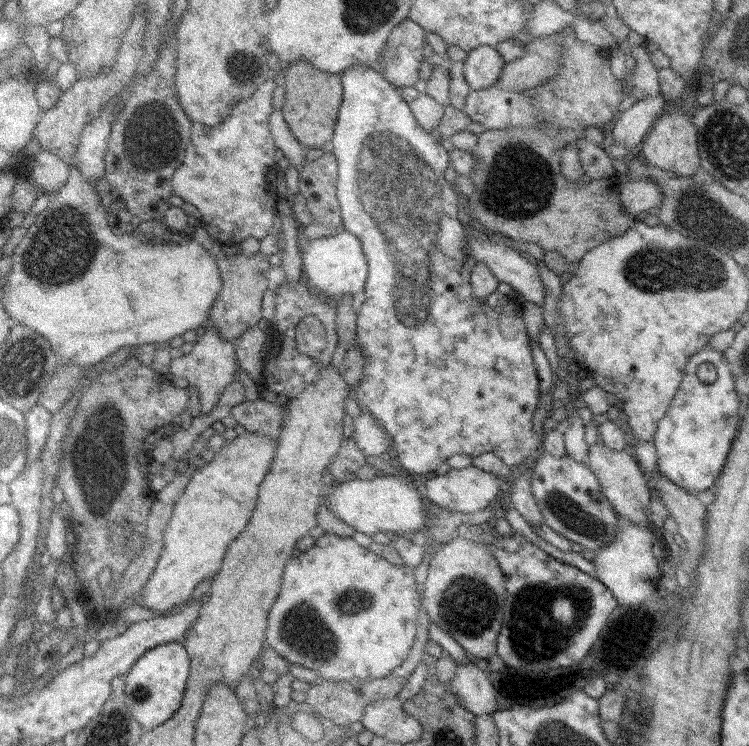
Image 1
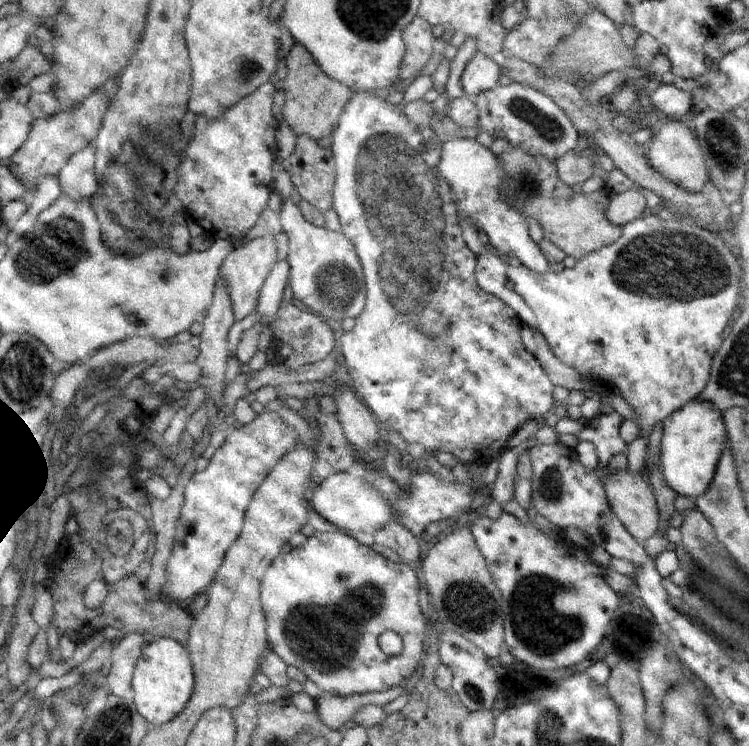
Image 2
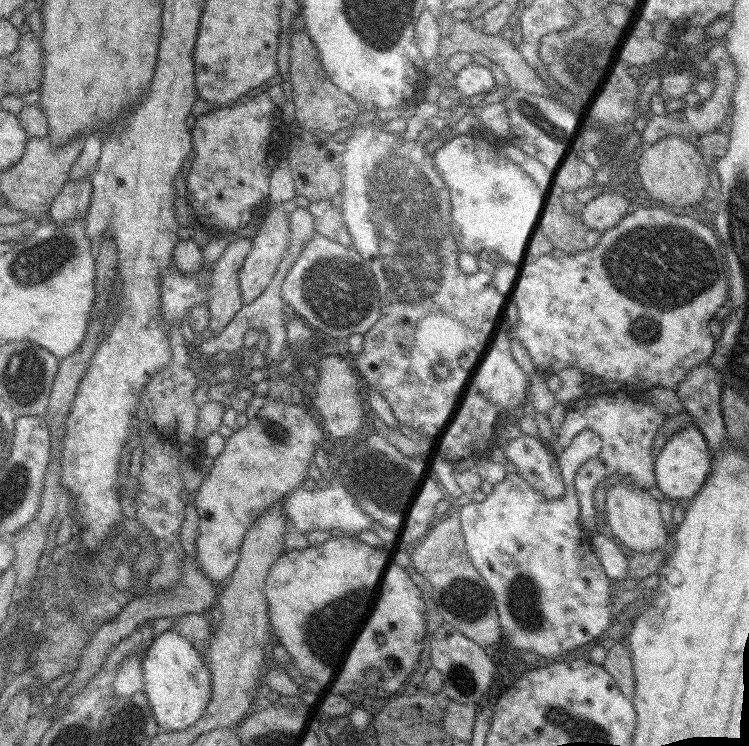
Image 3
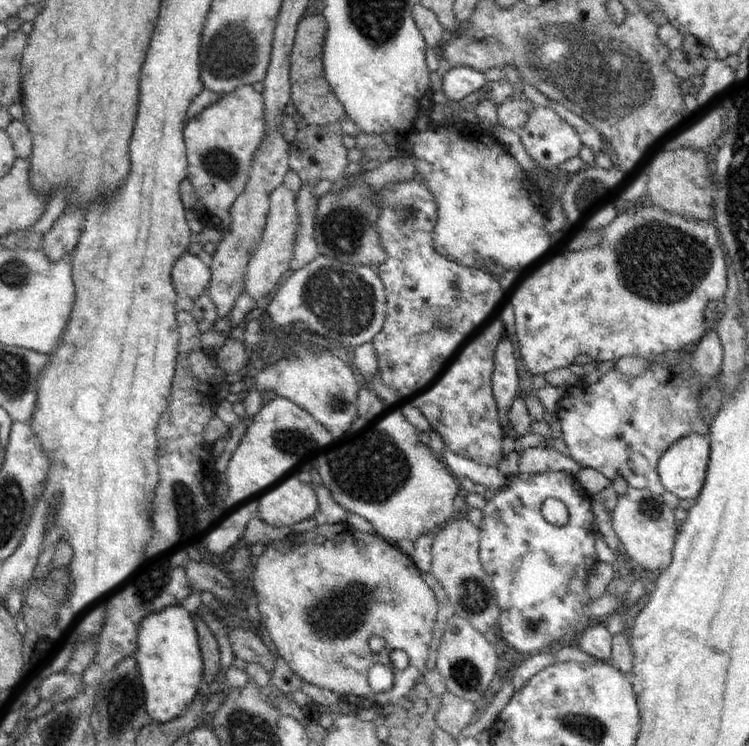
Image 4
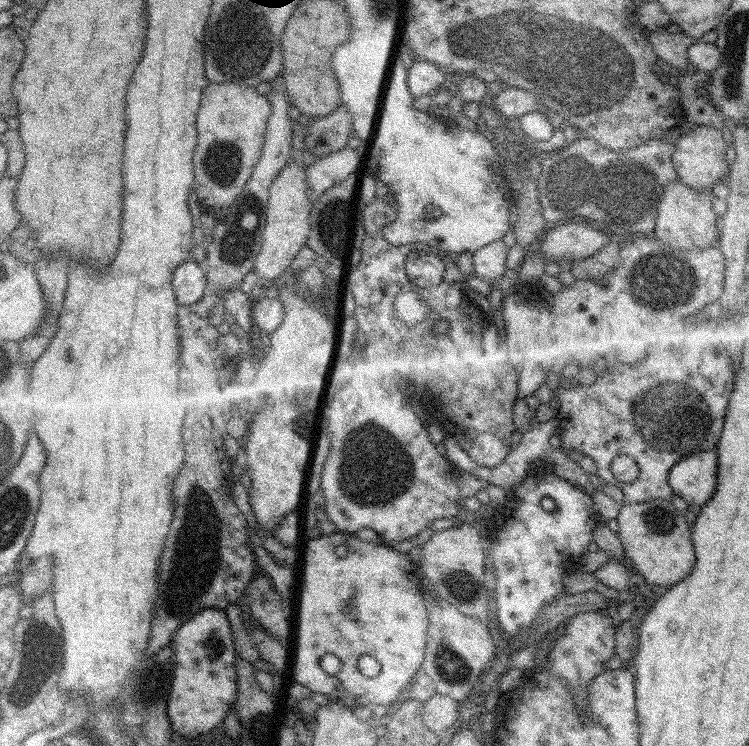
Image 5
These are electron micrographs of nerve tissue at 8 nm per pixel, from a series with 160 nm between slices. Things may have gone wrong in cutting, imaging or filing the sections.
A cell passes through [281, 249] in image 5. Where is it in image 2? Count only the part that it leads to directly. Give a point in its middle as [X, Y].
[245, 270]

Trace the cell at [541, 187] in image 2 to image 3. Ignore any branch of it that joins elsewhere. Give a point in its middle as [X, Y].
[568, 233]

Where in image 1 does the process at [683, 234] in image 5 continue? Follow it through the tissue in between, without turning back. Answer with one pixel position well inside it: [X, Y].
[671, 145]

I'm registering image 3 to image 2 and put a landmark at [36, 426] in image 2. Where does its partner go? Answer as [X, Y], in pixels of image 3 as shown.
[42, 429]

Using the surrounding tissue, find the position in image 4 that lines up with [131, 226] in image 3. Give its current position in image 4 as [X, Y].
[129, 228]

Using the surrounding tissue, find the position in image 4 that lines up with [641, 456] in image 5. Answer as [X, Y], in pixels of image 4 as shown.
[636, 452]

